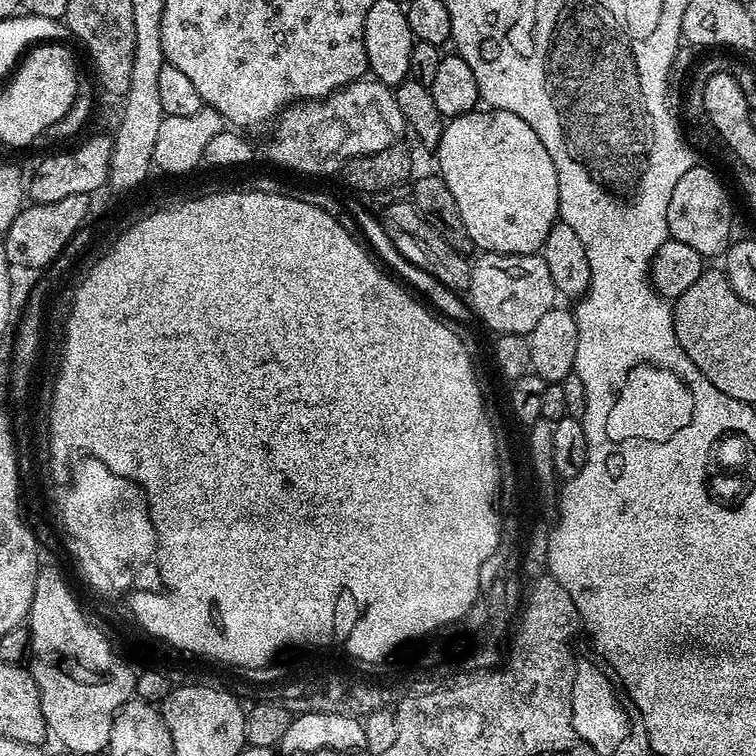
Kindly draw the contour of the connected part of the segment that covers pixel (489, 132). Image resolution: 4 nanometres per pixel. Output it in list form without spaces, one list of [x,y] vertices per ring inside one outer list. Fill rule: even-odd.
[[[477,110],[461,116],[451,117],[445,123],[440,143],[434,149],[438,175],[450,186],[458,210],[462,210],[462,222],[466,222],[466,234],[470,234],[473,245],[484,252],[522,254],[539,253],[546,242],[546,234],[558,222],[558,174],[542,138],[518,118],[506,110]]]

